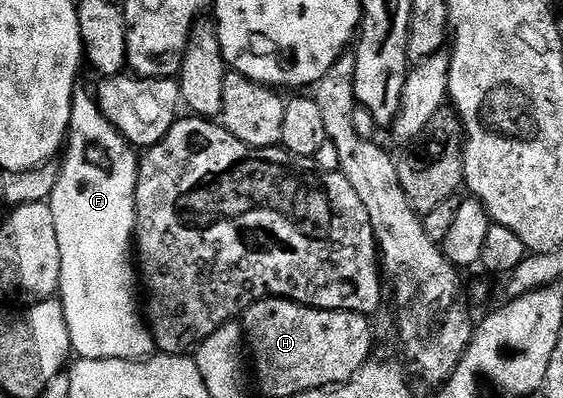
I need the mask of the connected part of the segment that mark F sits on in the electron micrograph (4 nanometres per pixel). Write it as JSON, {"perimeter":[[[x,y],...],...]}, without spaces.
{"perimeter":[[[82,89],[74,92],[70,134],[64,144],[65,155],[66,160],[60,163],[56,189],[48,202],[52,217],[56,217],[56,237],[60,240],[58,290],[68,321],[73,354],[79,359],[149,359],[156,351],[154,335],[140,310],[136,259],[132,254],[136,243],[136,185],[140,159],[135,148],[110,124],[108,117],[104,117],[98,108],[97,98],[91,92],[90,95]]]}

